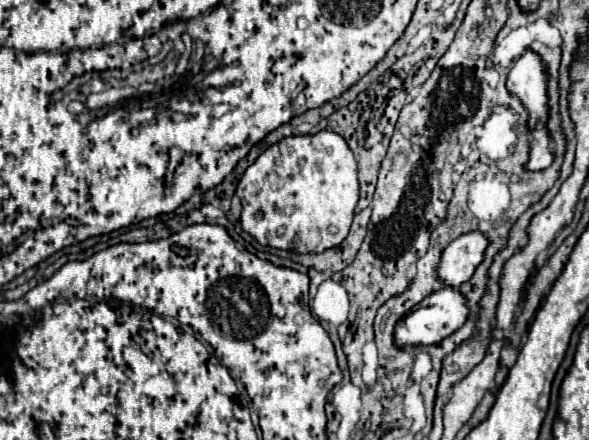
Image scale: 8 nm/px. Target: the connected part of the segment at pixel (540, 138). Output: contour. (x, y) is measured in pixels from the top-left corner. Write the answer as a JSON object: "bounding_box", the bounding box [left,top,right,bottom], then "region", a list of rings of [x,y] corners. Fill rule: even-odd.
{"bounding_box":[507,49,553,171],"region":[[[527,49],[519,61],[513,65],[513,69],[509,71],[509,79],[507,79],[507,89],[517,95],[523,105],[529,109],[529,129],[533,135],[531,141],[531,161],[527,163],[529,171],[541,171],[547,169],[553,163],[553,151],[549,147],[551,143],[551,133],[547,129],[547,119],[549,119],[549,97],[547,97],[547,81],[549,81],[549,71],[545,61],[541,59],[541,55],[537,55],[533,49]],[[517,85],[517,89],[515,89]]]}

